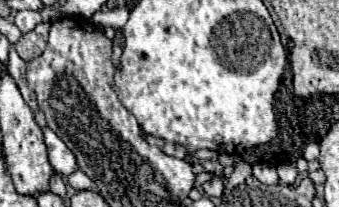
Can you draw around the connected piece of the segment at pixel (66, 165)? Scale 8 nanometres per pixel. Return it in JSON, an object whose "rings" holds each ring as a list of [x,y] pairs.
{"rings":[[[46,128],[44,130],[44,140],[46,140],[46,146],[48,146],[48,158],[50,158],[50,164],[52,168],[58,172],[58,174],[72,174],[78,170],[78,164],[76,164],[76,156],[68,150],[68,146],[50,130]]]}

